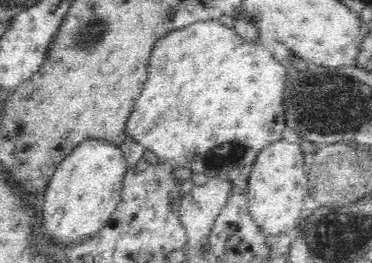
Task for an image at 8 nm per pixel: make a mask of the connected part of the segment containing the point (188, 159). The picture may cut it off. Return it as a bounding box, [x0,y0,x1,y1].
[127,19,290,180]

